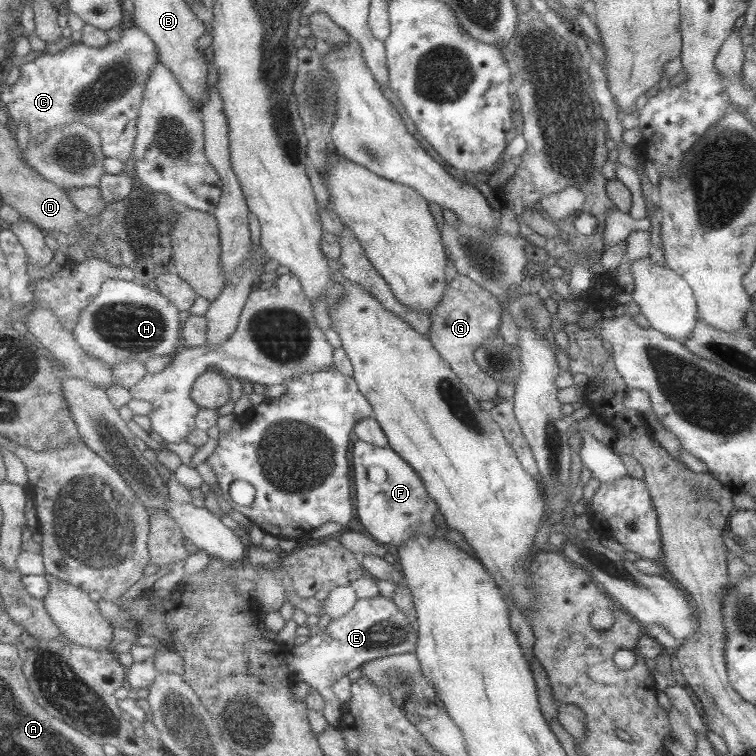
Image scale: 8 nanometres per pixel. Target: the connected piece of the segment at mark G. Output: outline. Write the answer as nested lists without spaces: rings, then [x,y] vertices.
[[[453,274],[443,302],[439,303],[439,307],[435,307],[435,311],[431,313],[433,328],[429,336],[434,347],[442,353],[442,357],[457,373],[458,379],[479,401],[491,401],[493,397],[497,397],[499,382],[475,364],[474,350],[483,340],[487,340],[487,336],[499,330],[500,311],[501,304],[495,295],[477,285],[469,277]]]

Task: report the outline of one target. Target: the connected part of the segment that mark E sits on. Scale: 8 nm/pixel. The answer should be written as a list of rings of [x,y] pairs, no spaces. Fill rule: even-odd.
[[[381,595],[375,598],[361,598],[347,616],[332,620],[325,631],[309,637],[301,645],[293,646],[288,661],[296,680],[305,682],[321,692],[326,700],[326,707],[323,709],[325,718],[331,725],[340,727],[344,721],[346,707],[335,694],[335,683],[348,676],[351,670],[360,668],[371,660],[416,652],[419,637],[418,628],[411,625],[410,618],[398,608],[393,598]]]

